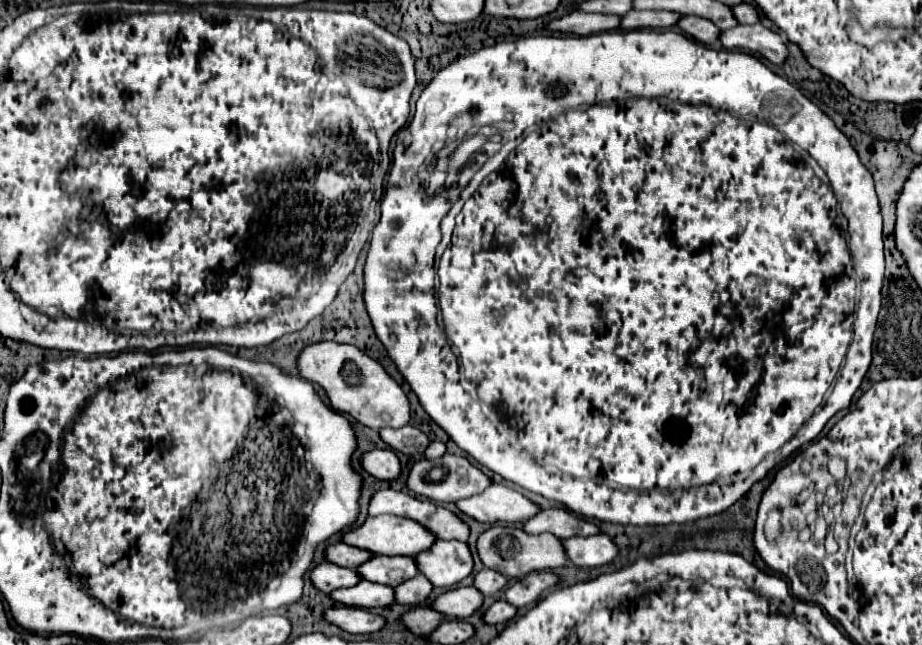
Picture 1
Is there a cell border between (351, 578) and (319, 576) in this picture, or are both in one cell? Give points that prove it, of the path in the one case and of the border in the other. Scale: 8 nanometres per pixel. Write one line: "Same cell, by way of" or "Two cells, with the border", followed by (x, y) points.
Same cell, by way of (335, 580)

